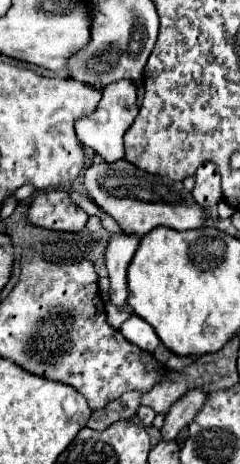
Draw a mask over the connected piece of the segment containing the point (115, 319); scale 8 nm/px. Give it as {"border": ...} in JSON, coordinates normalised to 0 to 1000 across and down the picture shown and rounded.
{"border":[[[446,653],[446,657],[438,657],[438,675],[446,675],[446,696],[454,696],[463,705],[496,709],[504,696],[546,683],[546,662],[488,666],[488,662],[471,662],[471,653]]]}

